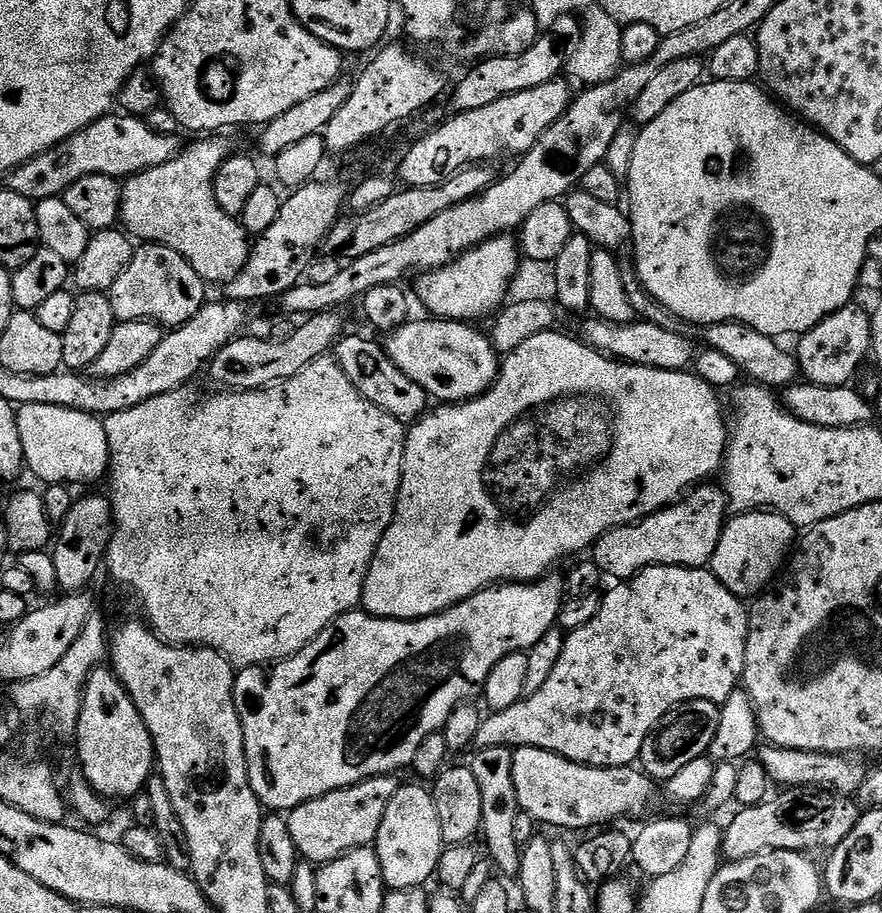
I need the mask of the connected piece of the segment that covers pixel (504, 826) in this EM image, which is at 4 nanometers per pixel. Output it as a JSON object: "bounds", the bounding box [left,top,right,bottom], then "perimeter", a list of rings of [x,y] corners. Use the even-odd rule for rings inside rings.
{"bounds":[470,746,521,878],"perimeter":[[[490,746],[479,749],[476,757],[470,761],[474,779],[478,781],[478,790],[482,790],[482,837],[488,847],[487,855],[493,865],[512,878],[520,875],[521,844],[514,842],[514,818],[520,813],[518,794],[514,794],[514,758],[513,749],[502,746]]]}

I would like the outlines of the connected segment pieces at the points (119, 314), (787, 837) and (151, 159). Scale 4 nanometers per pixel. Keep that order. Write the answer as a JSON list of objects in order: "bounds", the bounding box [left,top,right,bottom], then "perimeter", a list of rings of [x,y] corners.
[{"bounds":[106,243,206,329],"perimeter":[[[141,243],[133,251],[130,266],[122,270],[118,282],[108,289],[106,295],[110,298],[110,306],[114,306],[114,314],[121,324],[135,320],[150,320],[165,329],[181,328],[206,303],[204,297],[206,281],[200,277],[178,254],[178,250],[170,250],[161,244]]]},{"bounds":[723,796,862,862],"perimeter":[[[813,796],[816,797],[812,800],[812,813],[805,820],[791,820],[788,816],[780,816],[780,804],[775,798],[769,798],[753,808],[741,807],[740,813],[724,828],[723,859],[731,862],[745,860],[767,851],[804,852],[808,848],[837,848],[846,838],[846,834],[850,834],[850,830],[854,830],[854,826],[860,821],[862,808],[855,804],[855,799],[846,796]]]},{"bounds":[6,114,180,202],"perimeter":[[[109,114],[8,173],[6,188],[33,202],[63,197],[64,192],[78,182],[78,178],[86,178],[90,174],[127,178],[154,166],[162,166],[162,162],[170,162],[180,151],[180,139],[179,135],[158,134],[147,119],[127,114]]]}]

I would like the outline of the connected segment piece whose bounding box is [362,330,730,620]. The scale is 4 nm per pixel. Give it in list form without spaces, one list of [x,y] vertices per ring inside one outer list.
[[[560,330],[551,332],[543,332],[534,338],[530,338],[530,342],[522,342],[522,346],[518,346],[518,350],[507,353],[503,357],[500,373],[496,375],[496,381],[492,384],[487,392],[481,396],[475,396],[473,400],[462,400],[459,402],[448,402],[443,406],[433,407],[424,413],[419,420],[415,421],[407,429],[404,438],[404,461],[402,462],[402,482],[398,490],[398,498],[396,499],[396,509],[394,510],[394,518],[390,522],[390,526],[386,530],[386,534],[382,538],[382,542],[378,542],[378,550],[374,554],[374,558],[368,567],[366,574],[366,582],[364,583],[364,598],[362,601],[363,611],[369,616],[381,616],[384,620],[421,620],[427,616],[433,616],[439,612],[445,612],[450,606],[454,606],[458,602],[462,602],[466,598],[470,598],[476,592],[482,591],[483,588],[490,588],[497,584],[505,582],[531,582],[534,580],[543,580],[545,576],[553,571],[552,568],[559,560],[564,560],[567,556],[572,556],[575,552],[587,553],[589,549],[595,545],[597,540],[605,536],[612,528],[621,528],[627,524],[635,524],[636,521],[644,519],[645,516],[653,516],[656,512],[670,504],[676,503],[681,499],[693,486],[699,486],[713,479],[712,475],[719,473],[724,467],[724,454],[728,451],[728,437],[730,435],[729,421],[724,421],[724,408],[720,405],[721,393],[717,389],[711,388],[701,376],[696,375],[695,371],[685,370],[675,372],[674,370],[658,370],[650,366],[642,366],[641,364],[630,364],[627,360],[618,360],[611,356],[604,355],[603,352],[597,352],[595,348],[589,348],[583,339],[572,336],[563,336]]]

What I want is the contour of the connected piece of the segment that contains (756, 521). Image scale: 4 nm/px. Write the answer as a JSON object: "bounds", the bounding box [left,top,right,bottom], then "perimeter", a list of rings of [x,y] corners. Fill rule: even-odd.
{"bounds":[710,510,798,598],"perimeter":[[[753,510],[733,515],[720,535],[710,570],[734,595],[755,598],[777,579],[798,540],[798,529],[780,512]]]}

